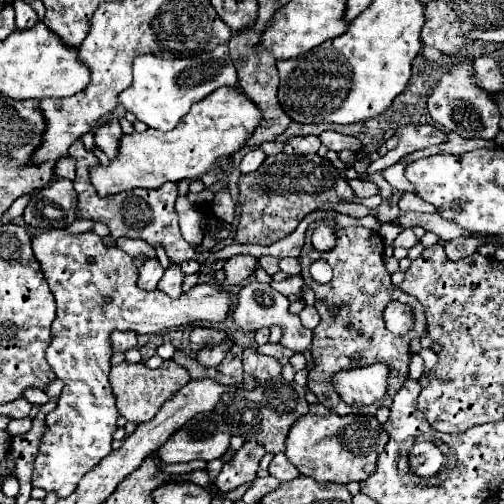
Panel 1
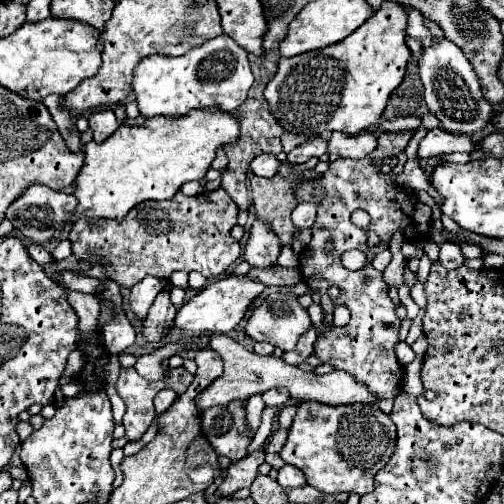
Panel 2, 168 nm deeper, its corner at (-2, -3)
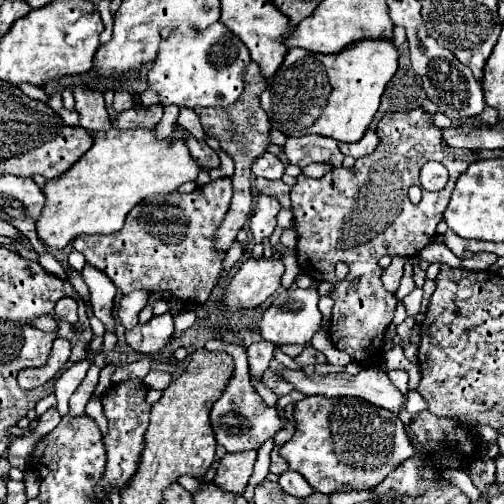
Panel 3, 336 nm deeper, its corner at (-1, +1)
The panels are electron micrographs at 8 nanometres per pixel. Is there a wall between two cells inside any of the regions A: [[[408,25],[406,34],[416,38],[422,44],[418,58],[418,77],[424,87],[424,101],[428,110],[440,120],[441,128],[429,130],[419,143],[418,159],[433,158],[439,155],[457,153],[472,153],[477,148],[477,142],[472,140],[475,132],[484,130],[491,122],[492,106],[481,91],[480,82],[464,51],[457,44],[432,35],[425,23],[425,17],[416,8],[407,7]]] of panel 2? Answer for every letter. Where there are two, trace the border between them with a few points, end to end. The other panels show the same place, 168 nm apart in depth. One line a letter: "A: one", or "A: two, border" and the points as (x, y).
A: two, border (440, 128), (455, 132), (470, 135)

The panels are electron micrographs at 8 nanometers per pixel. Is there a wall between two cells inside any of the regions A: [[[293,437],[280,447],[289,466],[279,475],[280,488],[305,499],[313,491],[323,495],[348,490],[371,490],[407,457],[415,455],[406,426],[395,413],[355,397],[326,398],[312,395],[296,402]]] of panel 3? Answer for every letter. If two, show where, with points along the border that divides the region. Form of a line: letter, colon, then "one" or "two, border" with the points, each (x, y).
A: two, border (289, 468), (297, 471), (313, 490)

